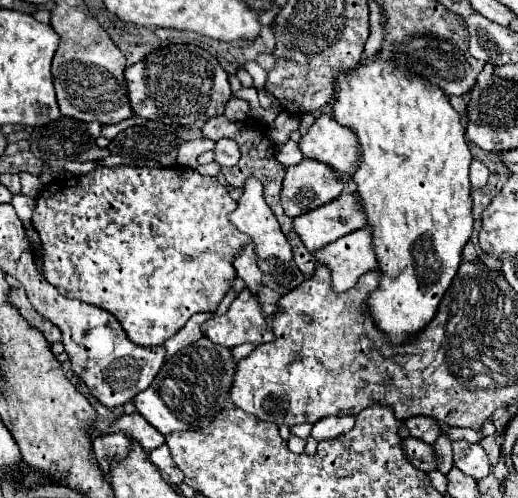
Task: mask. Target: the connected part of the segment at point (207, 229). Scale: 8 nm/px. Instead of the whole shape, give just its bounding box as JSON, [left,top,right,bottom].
[32,166,250,346]

